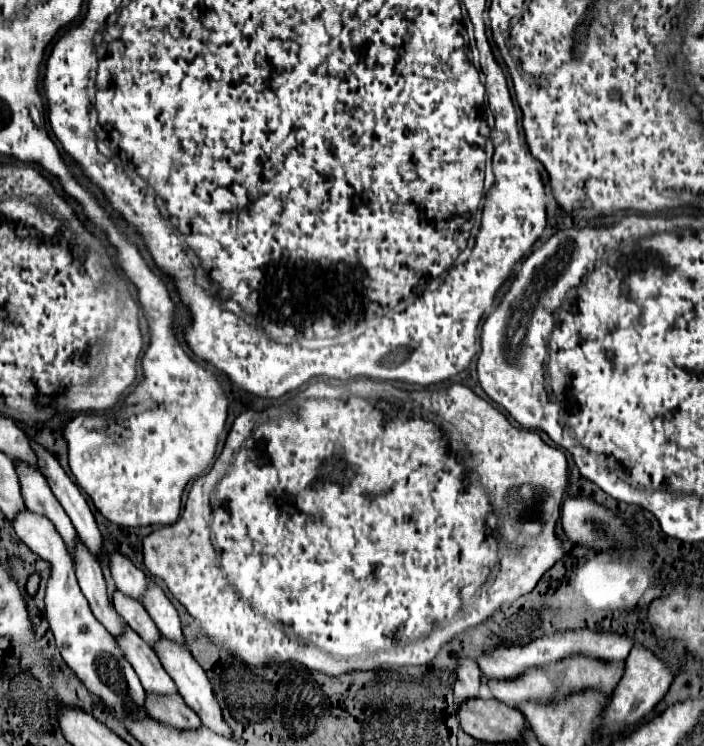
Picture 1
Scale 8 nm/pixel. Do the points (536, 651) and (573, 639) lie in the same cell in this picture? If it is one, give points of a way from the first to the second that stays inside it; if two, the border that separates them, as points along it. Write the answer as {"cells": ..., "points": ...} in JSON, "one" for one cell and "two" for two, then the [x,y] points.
{"cells":"one","points":[[533,649]]}

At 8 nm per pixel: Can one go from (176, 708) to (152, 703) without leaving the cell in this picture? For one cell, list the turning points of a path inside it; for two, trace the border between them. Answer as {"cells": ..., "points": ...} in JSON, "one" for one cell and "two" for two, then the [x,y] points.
{"cells":"one","points":[[164,702]]}

